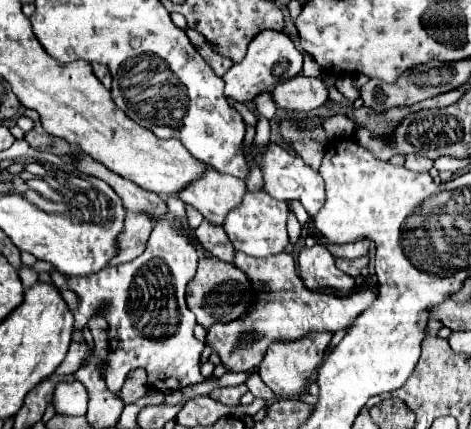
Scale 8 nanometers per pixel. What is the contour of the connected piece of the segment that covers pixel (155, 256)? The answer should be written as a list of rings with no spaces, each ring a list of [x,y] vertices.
[[[173,195],[167,199],[167,209],[165,219],[155,225],[141,257],[119,267],[105,267],[87,277],[69,277],[67,281],[67,287],[79,297],[79,307],[73,309],[75,329],[83,331],[95,313],[101,313],[109,325],[105,385],[111,393],[117,393],[127,373],[137,367],[147,371],[149,385],[161,393],[207,381],[199,371],[199,349],[203,349],[203,343],[193,335],[197,321],[185,305],[185,287],[197,271],[199,253],[173,227],[175,221],[187,223],[185,203]]]

